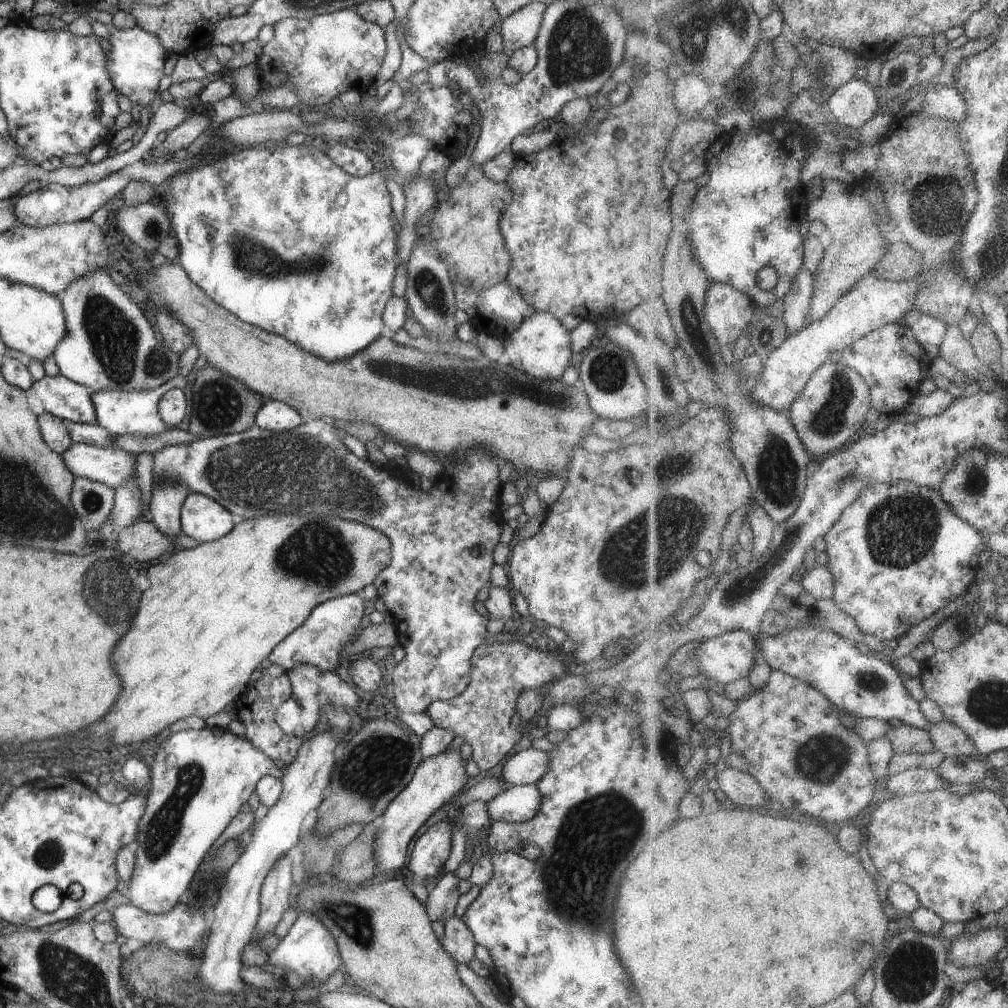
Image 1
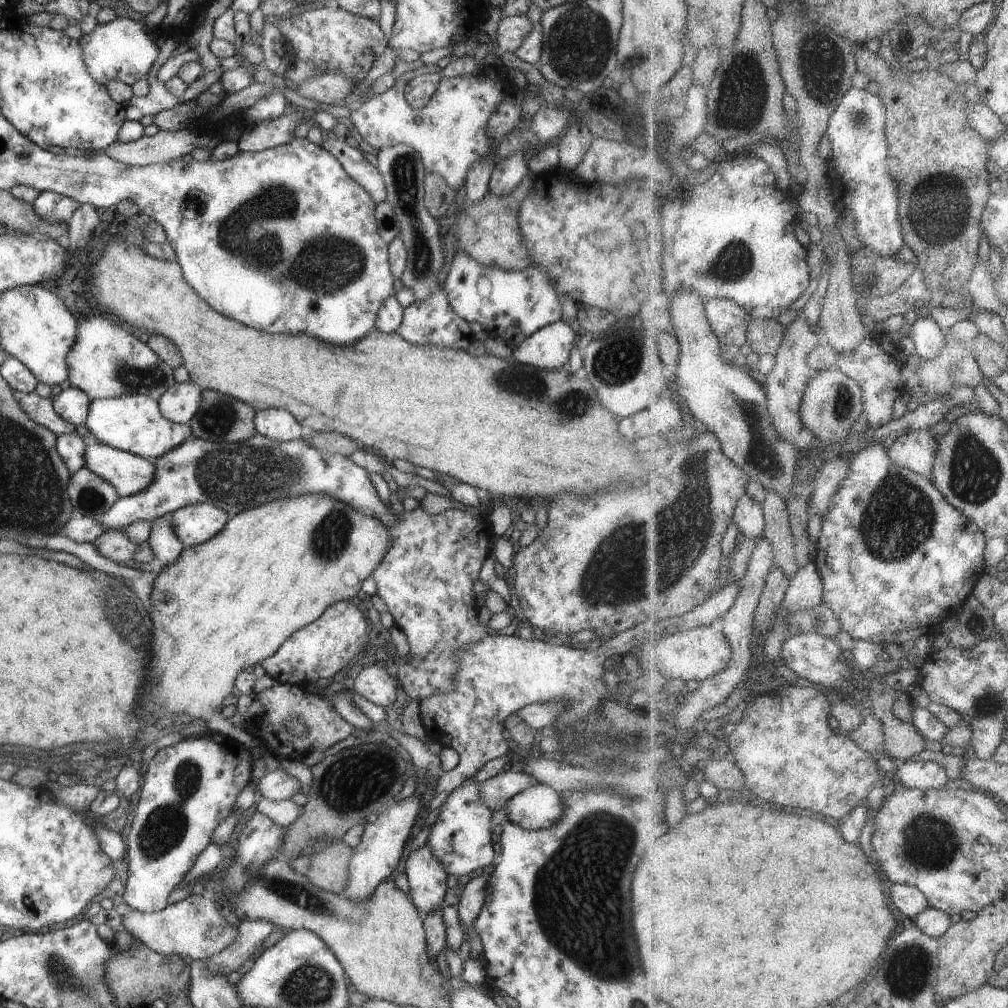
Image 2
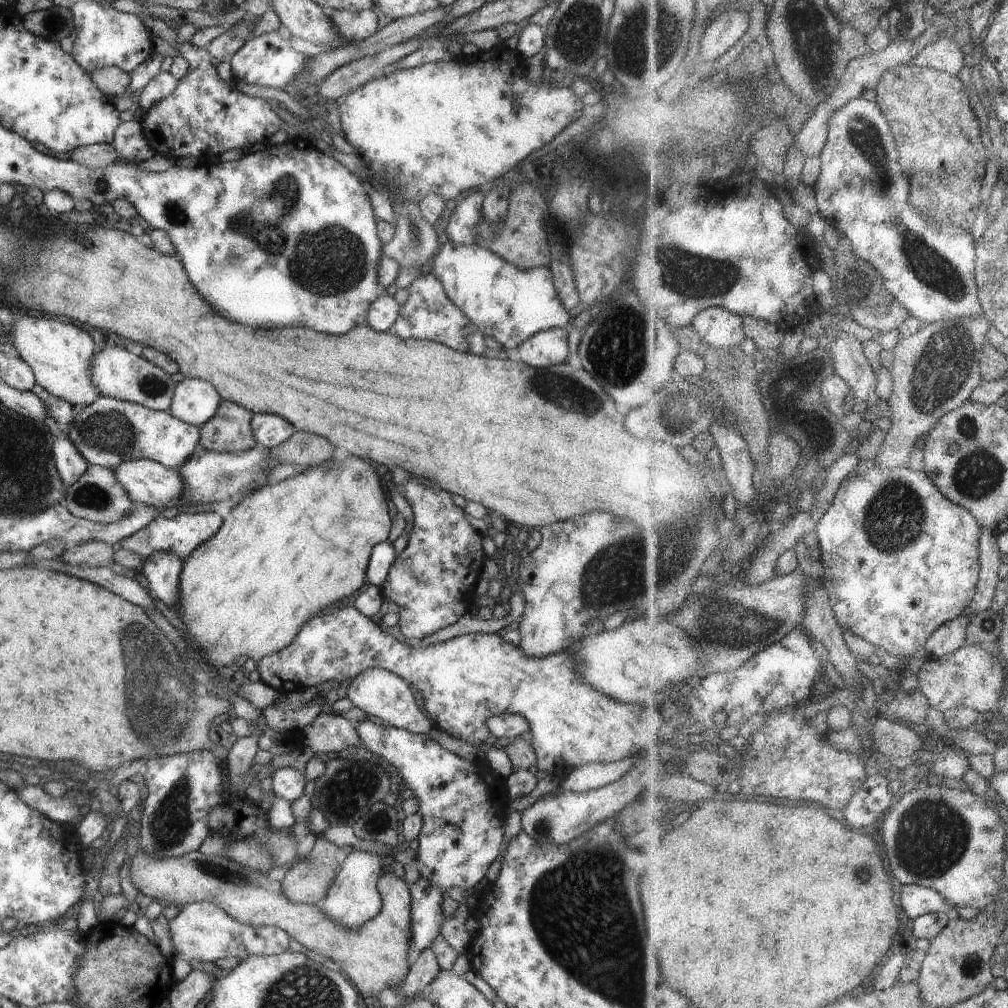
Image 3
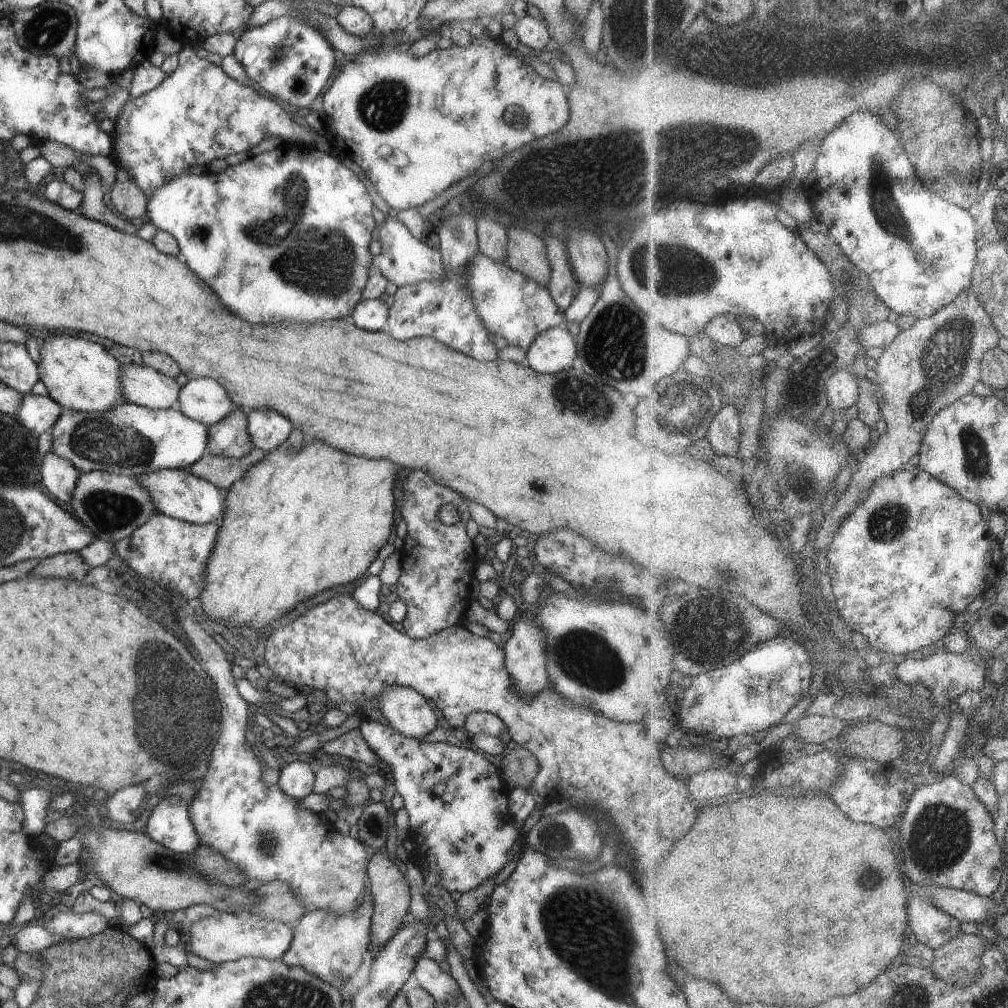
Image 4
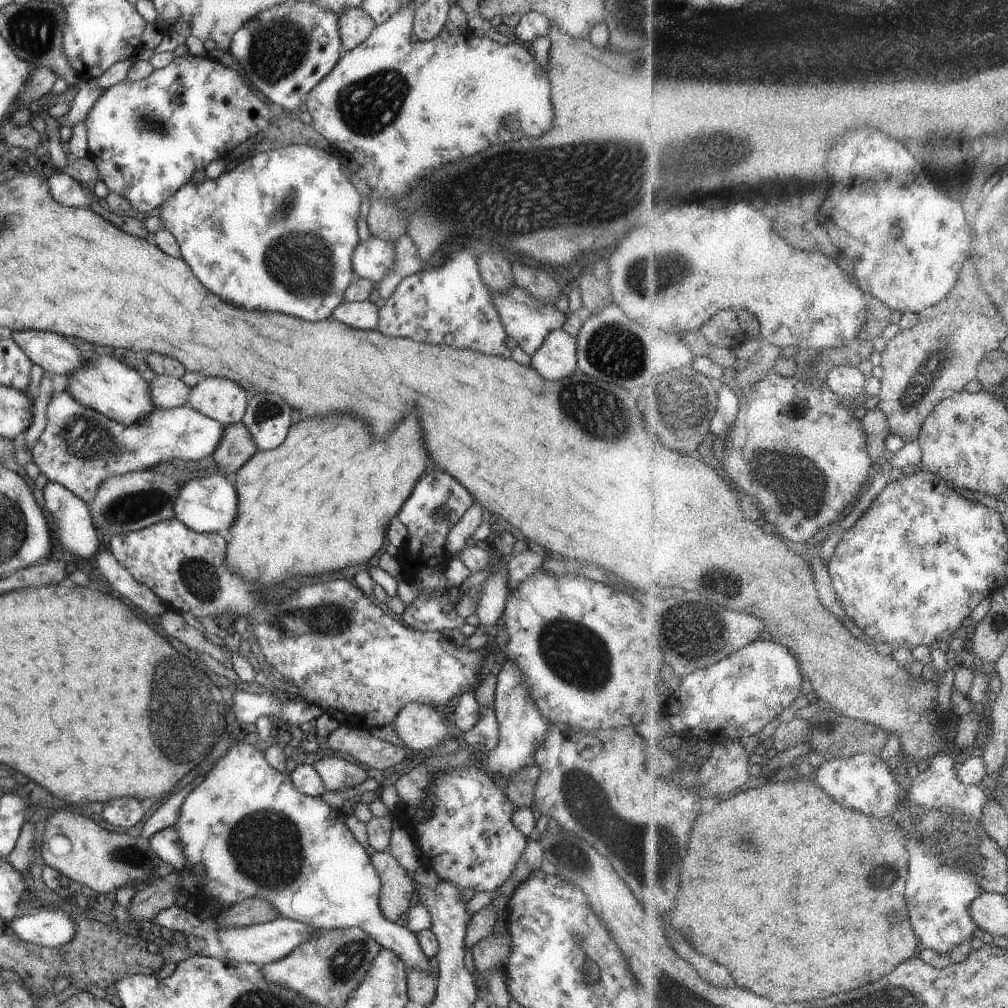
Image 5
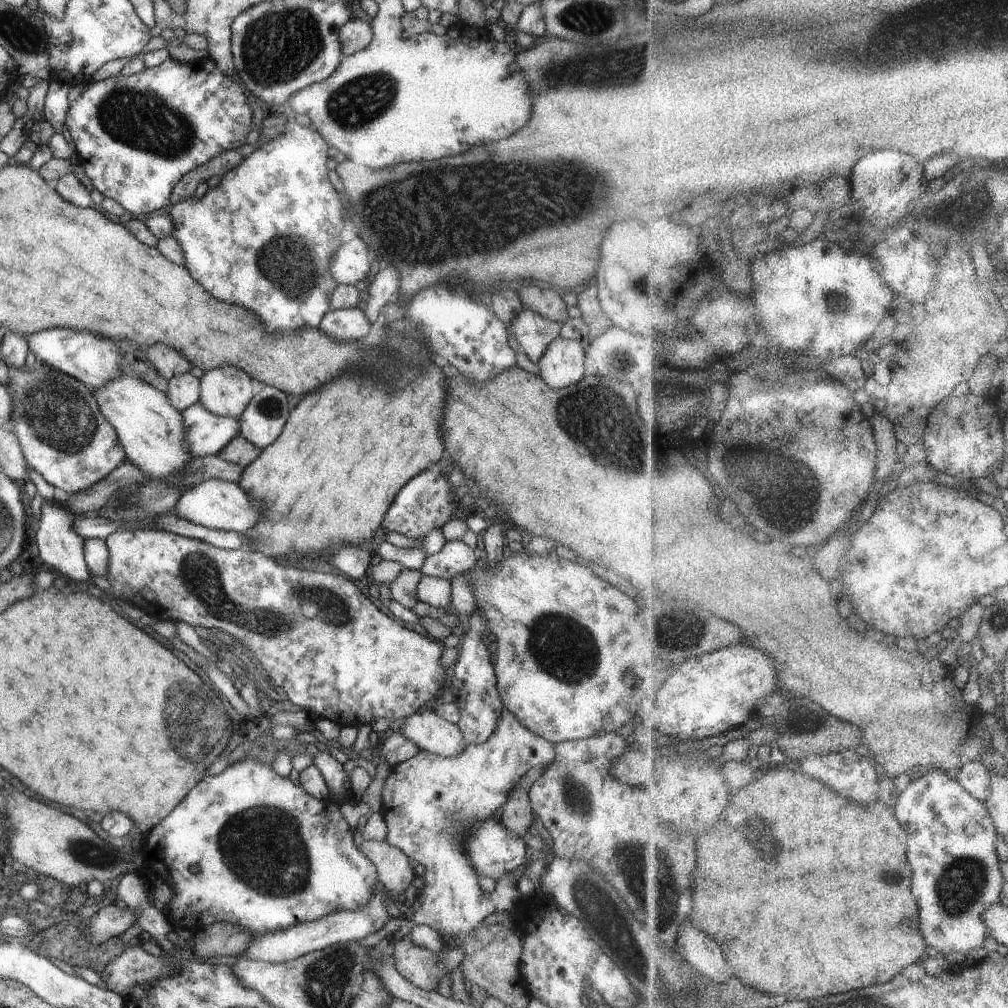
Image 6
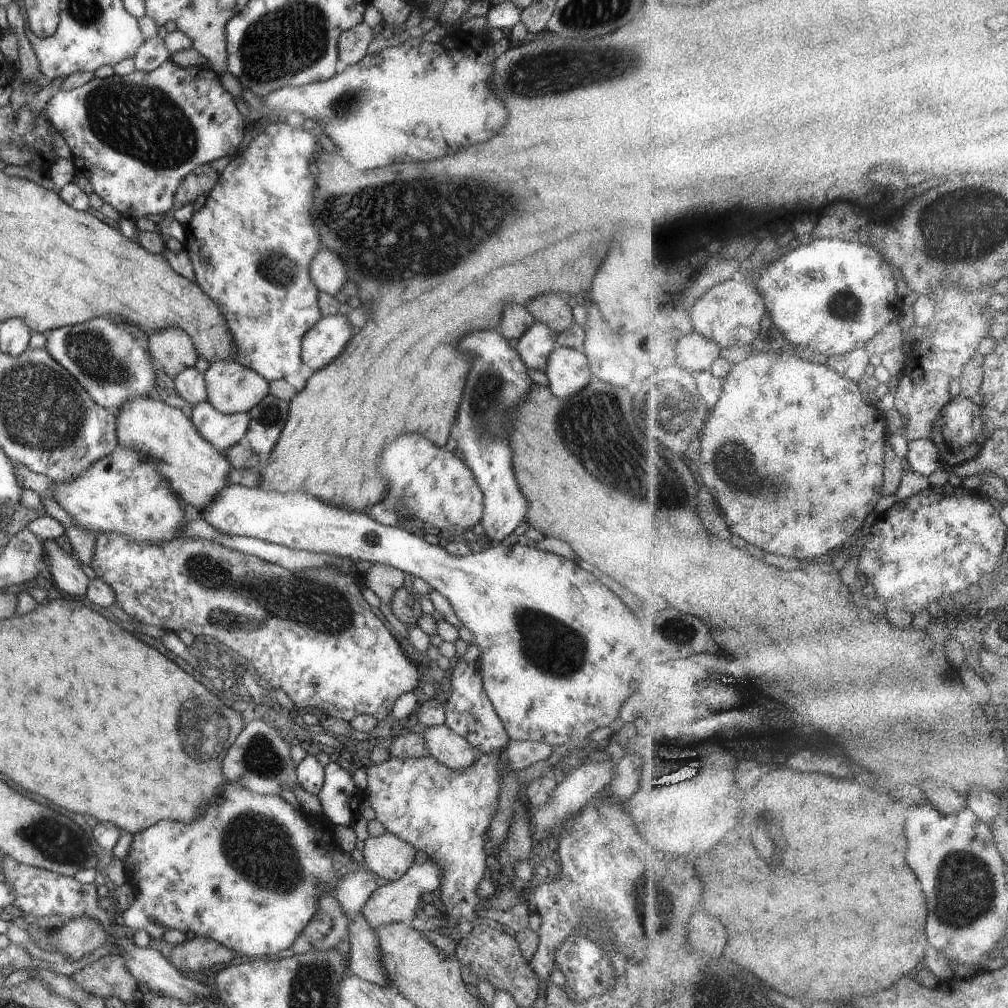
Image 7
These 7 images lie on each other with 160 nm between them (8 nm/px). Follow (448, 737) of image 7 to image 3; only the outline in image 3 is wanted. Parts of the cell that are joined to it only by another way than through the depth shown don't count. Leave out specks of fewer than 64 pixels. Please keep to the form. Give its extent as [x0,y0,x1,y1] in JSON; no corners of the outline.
[346,668,432,734]

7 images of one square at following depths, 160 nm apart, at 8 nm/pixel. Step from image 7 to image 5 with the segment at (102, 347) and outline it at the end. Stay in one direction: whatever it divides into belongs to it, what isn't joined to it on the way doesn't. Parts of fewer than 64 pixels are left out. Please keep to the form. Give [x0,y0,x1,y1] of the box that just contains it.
[11,330,89,377]

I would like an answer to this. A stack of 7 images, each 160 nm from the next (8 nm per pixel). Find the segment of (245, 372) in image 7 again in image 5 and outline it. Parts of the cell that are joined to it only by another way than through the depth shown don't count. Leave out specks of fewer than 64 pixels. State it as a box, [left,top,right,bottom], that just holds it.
[187,376,248,427]

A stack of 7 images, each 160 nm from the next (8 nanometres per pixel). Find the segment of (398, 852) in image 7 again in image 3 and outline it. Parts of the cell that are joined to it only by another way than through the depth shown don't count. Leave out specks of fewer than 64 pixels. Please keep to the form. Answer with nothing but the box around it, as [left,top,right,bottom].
[128,850,412,997]

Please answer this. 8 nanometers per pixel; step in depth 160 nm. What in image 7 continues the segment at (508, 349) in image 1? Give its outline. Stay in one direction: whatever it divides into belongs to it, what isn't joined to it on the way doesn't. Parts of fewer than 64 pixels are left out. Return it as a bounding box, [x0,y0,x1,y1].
[545,345,592,398]

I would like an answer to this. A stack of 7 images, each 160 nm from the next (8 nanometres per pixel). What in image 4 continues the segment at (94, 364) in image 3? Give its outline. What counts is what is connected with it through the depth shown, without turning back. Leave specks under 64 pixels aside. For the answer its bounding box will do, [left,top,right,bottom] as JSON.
[121,365,179,409]

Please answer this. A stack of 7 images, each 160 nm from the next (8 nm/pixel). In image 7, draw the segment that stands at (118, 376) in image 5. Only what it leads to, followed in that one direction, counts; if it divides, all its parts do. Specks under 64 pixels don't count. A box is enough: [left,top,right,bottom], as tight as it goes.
[115,395,231,512]

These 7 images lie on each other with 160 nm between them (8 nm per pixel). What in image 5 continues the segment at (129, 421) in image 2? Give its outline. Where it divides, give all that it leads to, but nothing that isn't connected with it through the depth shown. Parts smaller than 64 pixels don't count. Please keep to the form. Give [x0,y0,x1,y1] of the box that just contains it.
[30,388,225,503]

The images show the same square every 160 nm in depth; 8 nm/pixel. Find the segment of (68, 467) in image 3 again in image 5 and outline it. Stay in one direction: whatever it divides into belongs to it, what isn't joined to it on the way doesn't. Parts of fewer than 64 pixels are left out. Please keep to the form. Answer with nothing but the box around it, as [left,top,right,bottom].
[42,481,101,562]

